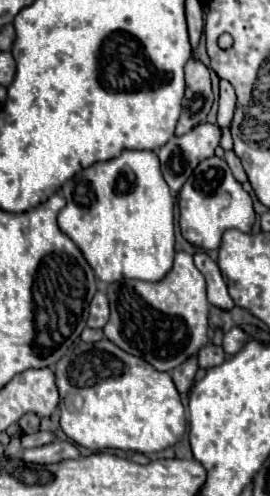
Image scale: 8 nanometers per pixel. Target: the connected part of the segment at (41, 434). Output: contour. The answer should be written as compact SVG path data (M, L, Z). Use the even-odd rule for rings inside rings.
M37 431L37 433L33 433L33 435L25 435L25 437L21 439L21 445L23 445L25 449L29 449L29 447L47 445L47 443L51 443L51 441L55 441L55 435L53 435L53 433L49 433L49 431Z

